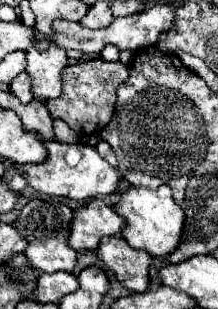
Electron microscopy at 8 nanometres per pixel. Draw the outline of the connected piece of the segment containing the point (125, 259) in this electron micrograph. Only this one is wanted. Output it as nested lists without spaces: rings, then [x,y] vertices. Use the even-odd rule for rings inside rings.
[[[111,236],[103,238],[97,254],[115,272],[117,280],[125,284],[125,288],[133,292],[145,292],[149,288],[153,256],[145,250],[135,250],[121,236]]]

